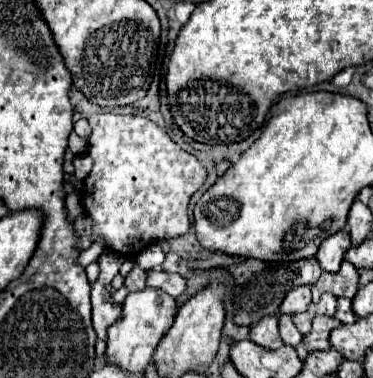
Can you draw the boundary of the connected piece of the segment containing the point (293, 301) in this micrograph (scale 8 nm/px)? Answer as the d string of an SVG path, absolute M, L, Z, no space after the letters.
M298 286L290 290L280 306L280 314L298 314L310 306L310 286Z

